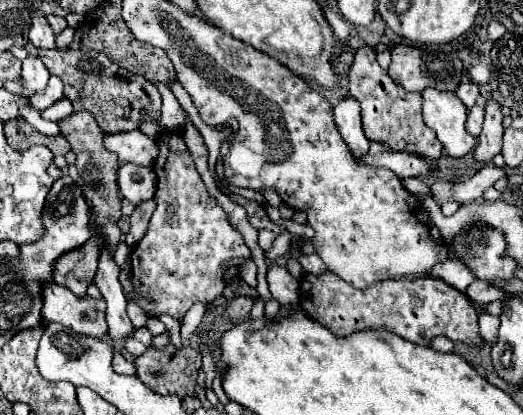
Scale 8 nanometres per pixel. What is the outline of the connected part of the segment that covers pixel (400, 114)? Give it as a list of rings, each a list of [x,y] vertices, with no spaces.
[[[361,48],[355,52],[355,60],[349,72],[349,92],[361,104],[361,118],[363,130],[369,140],[381,140],[391,146],[395,152],[411,152],[419,156],[439,158],[441,156],[441,142],[425,126],[421,116],[421,94],[405,92],[399,84],[391,80],[387,70],[383,70],[375,60],[373,48]]]

